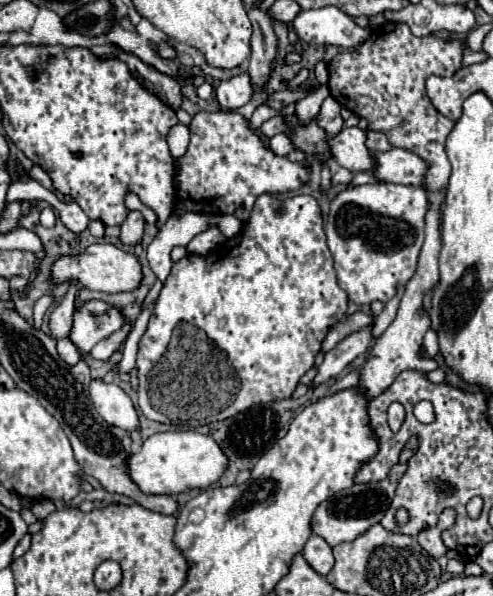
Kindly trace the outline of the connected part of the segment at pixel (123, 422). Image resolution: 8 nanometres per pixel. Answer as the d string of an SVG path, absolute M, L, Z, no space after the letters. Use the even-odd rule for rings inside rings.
M92 380L90 398L96 412L112 426L118 426L126 432L138 430L138 412L130 396L118 384L104 384L102 380Z

